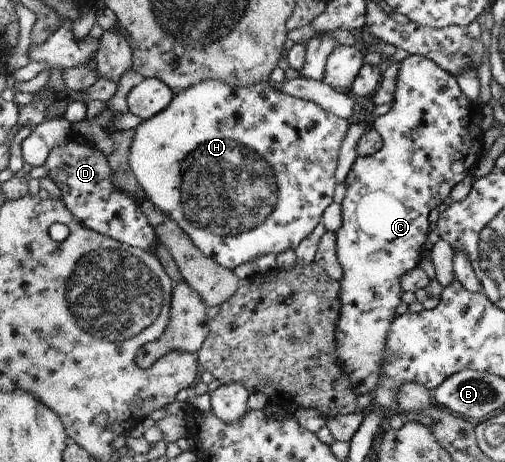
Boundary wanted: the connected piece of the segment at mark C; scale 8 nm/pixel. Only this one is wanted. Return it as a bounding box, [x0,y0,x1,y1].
[336,54,485,397]

